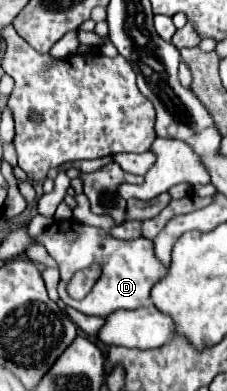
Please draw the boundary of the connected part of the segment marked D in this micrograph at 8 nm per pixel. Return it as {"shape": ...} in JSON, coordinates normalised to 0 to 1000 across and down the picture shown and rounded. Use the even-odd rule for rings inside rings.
{"shape":[[[286,563],[286,568],[233,568],[172,609],[172,624],[189,624],[216,645],[216,655],[251,670],[269,716],[260,716],[260,762],[392,808],[445,808],[471,813],[489,798],[524,788],[621,788],[656,777],[656,747],[674,726],[736,696],[700,665],[674,650],[674,619],[648,619],[639,609],[595,614],[515,614],[498,604],[463,604],[436,583],[374,583],[366,573],[339,573],[339,563]],[[436,670],[454,680],[445,711],[419,721],[410,742],[366,767],[322,767],[286,747],[286,726],[304,711],[401,675]]]}

